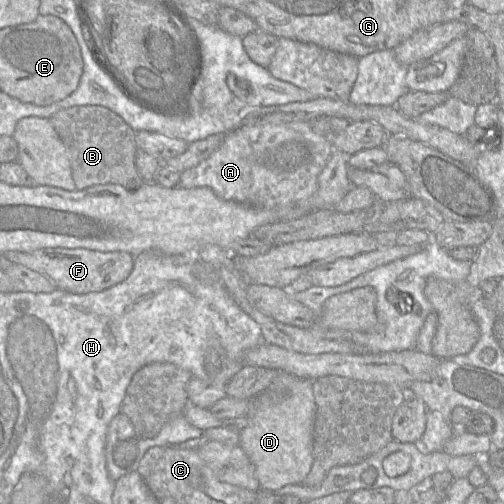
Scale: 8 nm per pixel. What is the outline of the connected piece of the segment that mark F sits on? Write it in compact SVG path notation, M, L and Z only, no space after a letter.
M42 248L33 252L7 251L3 254L11 262L25 266L48 278L57 289L73 294L88 294L106 290L131 274L134 256L128 252L101 252L85 248Z

